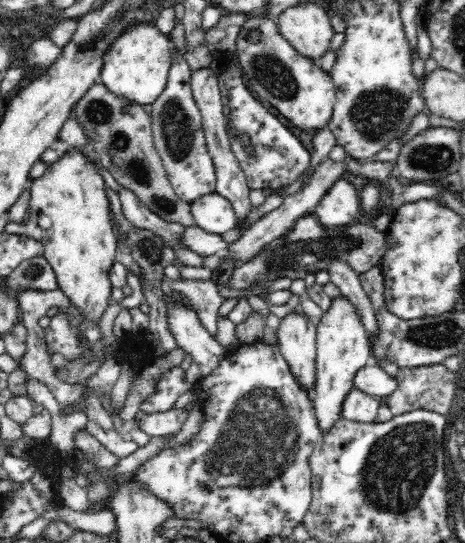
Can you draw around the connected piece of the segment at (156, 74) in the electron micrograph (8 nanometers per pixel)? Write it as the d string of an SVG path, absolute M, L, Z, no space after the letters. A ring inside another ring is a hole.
M148 23L134 28L115 43L112 54L108 54L108 62L104 64L104 70L101 72L102 84L124 100L142 107L150 107L163 93L168 82L174 56L170 39L162 35L153 23Z

